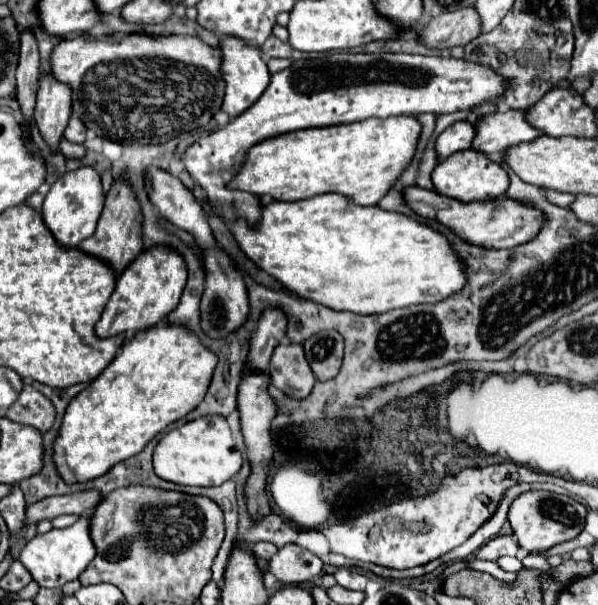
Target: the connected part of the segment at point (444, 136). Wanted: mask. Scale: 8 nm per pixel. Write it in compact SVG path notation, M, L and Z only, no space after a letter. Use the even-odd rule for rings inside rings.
M460 120L438 136L436 152L440 154L440 158L446 158L454 152L468 150L468 148L472 148L474 136L476 136L476 126L468 120Z

